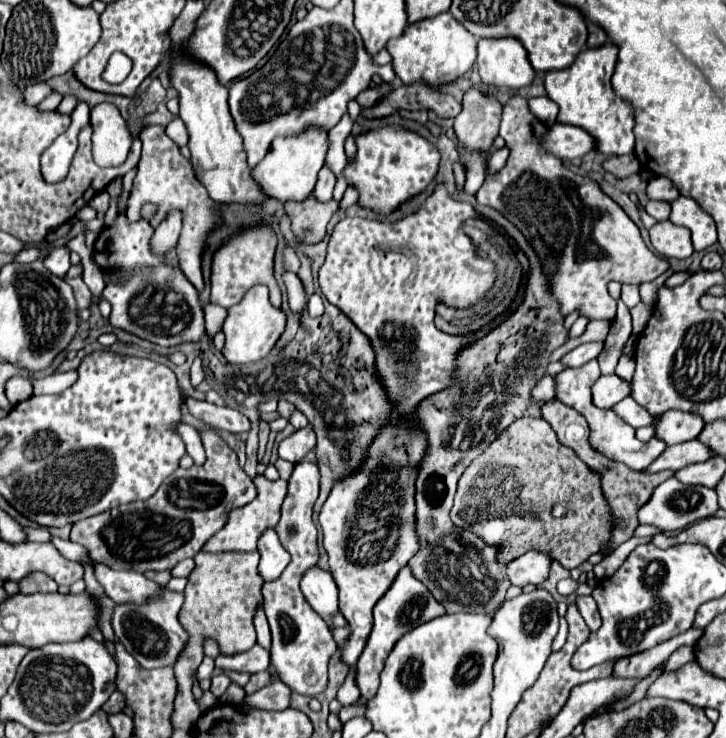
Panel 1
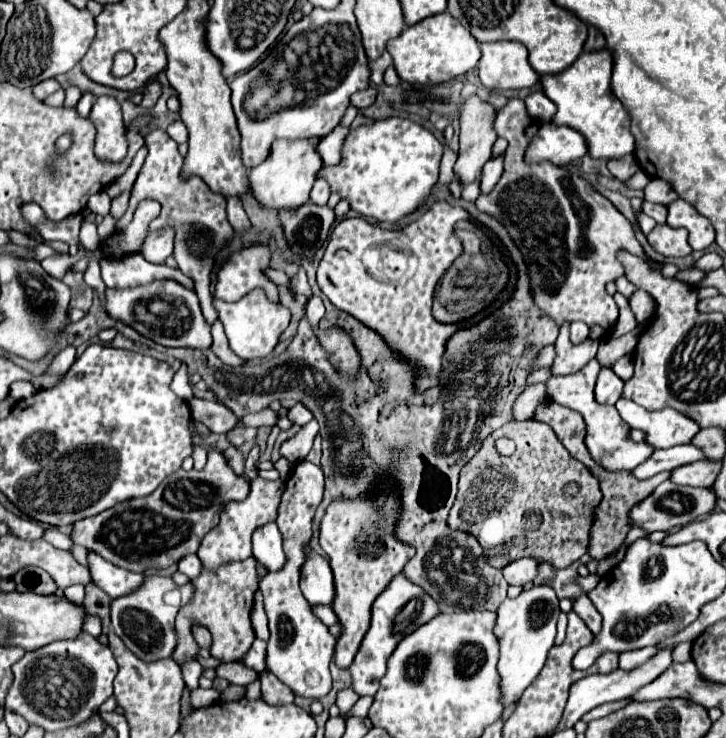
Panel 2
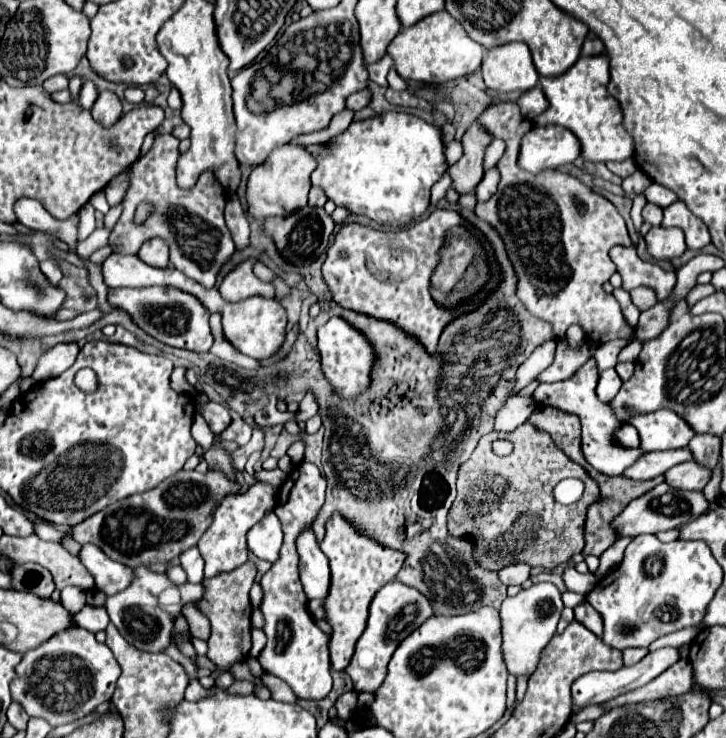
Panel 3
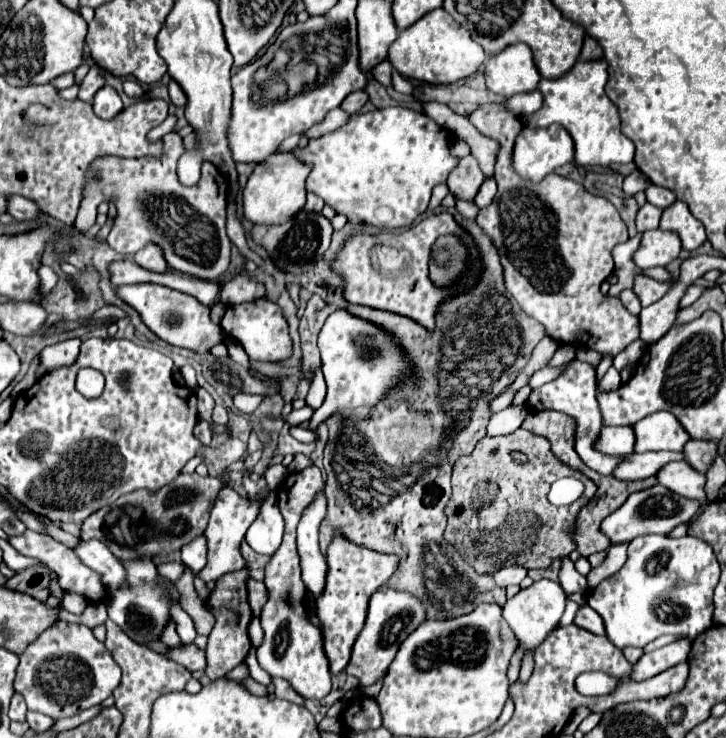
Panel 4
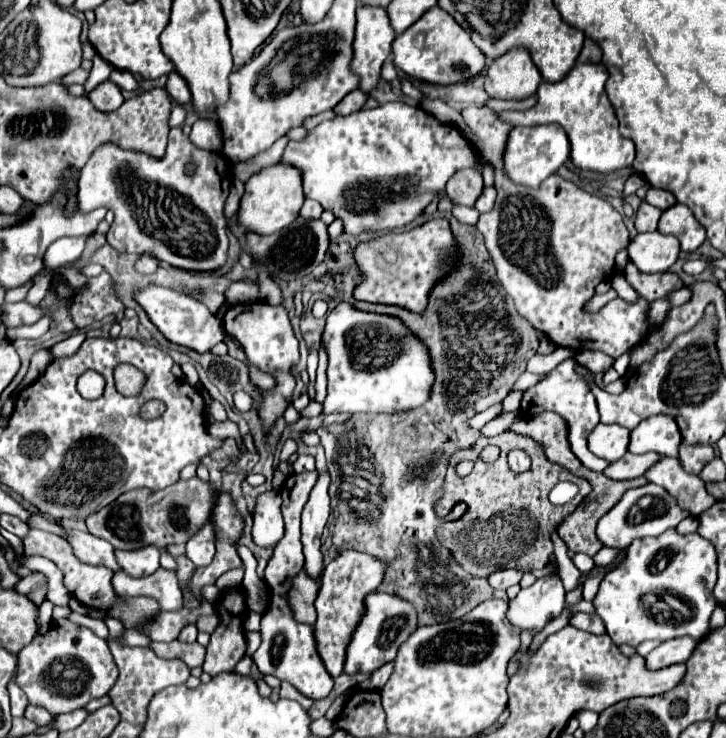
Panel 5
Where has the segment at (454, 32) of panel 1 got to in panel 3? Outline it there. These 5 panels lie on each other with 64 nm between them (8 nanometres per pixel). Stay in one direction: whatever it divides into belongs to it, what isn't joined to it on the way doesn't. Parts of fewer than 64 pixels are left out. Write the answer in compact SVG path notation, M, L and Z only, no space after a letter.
M442 10L438 14L426 16L414 26L402 28L398 36L390 42L388 54L394 58L396 72L404 80L416 80L424 84L444 84L478 70L484 58L484 48L464 32L464 28L458 24L456 18L452 18L446 10Z

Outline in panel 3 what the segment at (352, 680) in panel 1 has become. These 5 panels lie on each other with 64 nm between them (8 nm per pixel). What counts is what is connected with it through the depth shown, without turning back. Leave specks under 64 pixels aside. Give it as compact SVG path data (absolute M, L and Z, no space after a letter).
M354 690L352 692L344 692L344 694L338 696L336 710L338 710L338 718L340 720L346 722L350 716L354 716L354 712L356 712L356 698L358 698L358 694Z

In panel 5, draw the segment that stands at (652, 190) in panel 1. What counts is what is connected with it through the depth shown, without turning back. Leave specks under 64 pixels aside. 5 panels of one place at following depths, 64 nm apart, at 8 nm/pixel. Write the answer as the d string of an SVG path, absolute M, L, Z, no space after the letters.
M650 188L648 194L646 194L646 202L660 208L660 210L666 210L670 208L672 204L676 204L676 198L672 192L668 190L662 190L662 188Z

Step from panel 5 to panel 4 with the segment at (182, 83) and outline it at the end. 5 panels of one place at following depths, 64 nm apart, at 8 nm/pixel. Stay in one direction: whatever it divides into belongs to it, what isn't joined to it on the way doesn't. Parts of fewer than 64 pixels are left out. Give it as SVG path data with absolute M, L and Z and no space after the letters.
M170 80L168 90L170 90L170 102L172 102L174 106L184 106L184 104L186 104L186 96L184 96L182 88L180 88L174 80Z

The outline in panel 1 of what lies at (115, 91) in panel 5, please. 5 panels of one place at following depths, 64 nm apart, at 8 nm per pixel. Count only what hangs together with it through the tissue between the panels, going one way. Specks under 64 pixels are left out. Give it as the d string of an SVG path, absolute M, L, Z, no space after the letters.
M98 104L90 110L92 155L96 164L118 166L130 151L132 136L126 120L114 104Z

